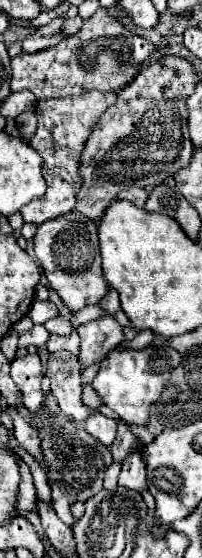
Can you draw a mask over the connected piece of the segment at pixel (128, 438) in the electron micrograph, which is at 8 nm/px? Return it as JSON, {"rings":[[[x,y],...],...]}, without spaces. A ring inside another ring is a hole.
{"rings":[[[118,419],[118,435],[114,439],[114,443],[110,445],[110,453],[112,453],[112,459],[116,463],[122,463],[132,451],[136,451],[138,447],[138,439],[128,431],[128,427]]]}

